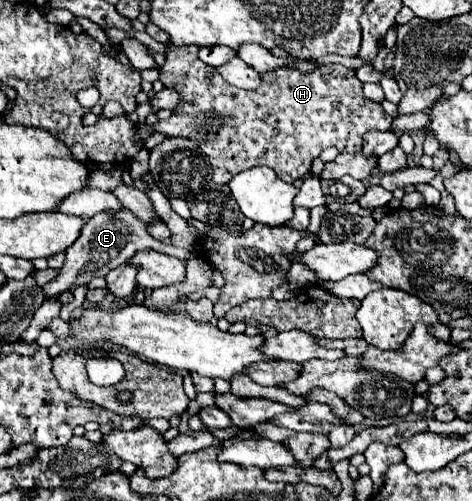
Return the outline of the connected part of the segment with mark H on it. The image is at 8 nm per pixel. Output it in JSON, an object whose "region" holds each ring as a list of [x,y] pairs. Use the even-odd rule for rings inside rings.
{"region":[[[169,46],[167,62],[159,68],[159,74],[161,74],[161,82],[165,84],[165,88],[171,88],[171,90],[175,90],[175,92],[179,94],[179,104],[177,104],[177,108],[173,110],[171,118],[167,118],[167,120],[157,120],[155,124],[143,124],[143,126],[139,126],[139,128],[137,128],[137,136],[139,136],[143,142],[145,142],[153,132],[161,132],[161,134],[165,134],[165,136],[189,138],[191,142],[197,144],[199,150],[203,150],[203,152],[207,154],[207,158],[209,158],[209,162],[211,162],[211,168],[213,168],[213,182],[217,182],[217,184],[227,184],[235,174],[243,172],[245,168],[253,168],[253,166],[269,166],[283,182],[295,182],[297,178],[305,176],[305,174],[311,170],[313,160],[315,160],[325,148],[335,146],[339,152],[357,154],[357,152],[361,152],[363,134],[365,134],[365,132],[369,132],[369,130],[389,130],[389,128],[391,128],[391,122],[393,122],[393,118],[391,118],[389,114],[385,114],[385,110],[383,110],[381,104],[375,104],[375,102],[371,102],[371,100],[367,100],[367,98],[363,96],[363,90],[361,90],[363,84],[357,80],[355,70],[351,70],[351,68],[347,68],[347,66],[343,66],[343,64],[335,64],[335,66],[333,66],[333,64],[329,64],[329,66],[317,66],[317,68],[315,68],[313,72],[309,72],[309,74],[303,74],[303,72],[299,72],[297,68],[291,68],[291,66],[283,66],[283,68],[275,68],[273,72],[261,74],[261,86],[259,86],[259,88],[255,88],[255,90],[239,90],[239,88],[227,84],[227,82],[221,78],[221,74],[217,74],[211,66],[203,64],[203,62],[197,58],[197,48],[195,48],[195,46],[191,46],[191,48],[175,48],[175,46]]]}

